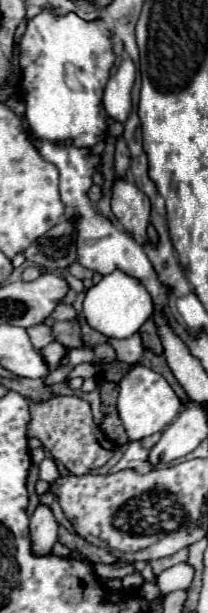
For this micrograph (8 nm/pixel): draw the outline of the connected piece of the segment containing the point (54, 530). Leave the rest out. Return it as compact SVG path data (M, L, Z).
M40 503L30 517L30 537L36 555L50 553L52 545L58 539L58 523L52 515L52 509L44 503Z

